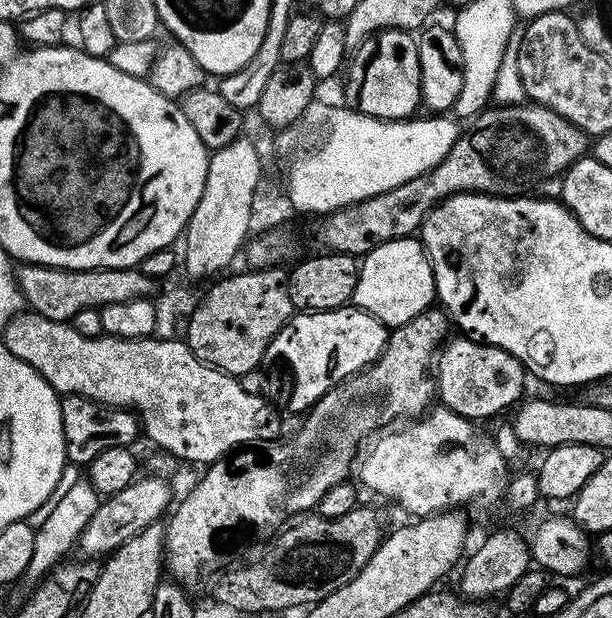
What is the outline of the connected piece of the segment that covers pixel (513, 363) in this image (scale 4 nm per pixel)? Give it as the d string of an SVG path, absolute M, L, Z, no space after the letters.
M469 337L461 338L465 339L450 338L440 348L435 359L435 383L439 399L441 395L440 402L455 414L474 421L489 419L509 406L512 408L525 391L525 366L511 353L493 347L490 343L474 341Z

